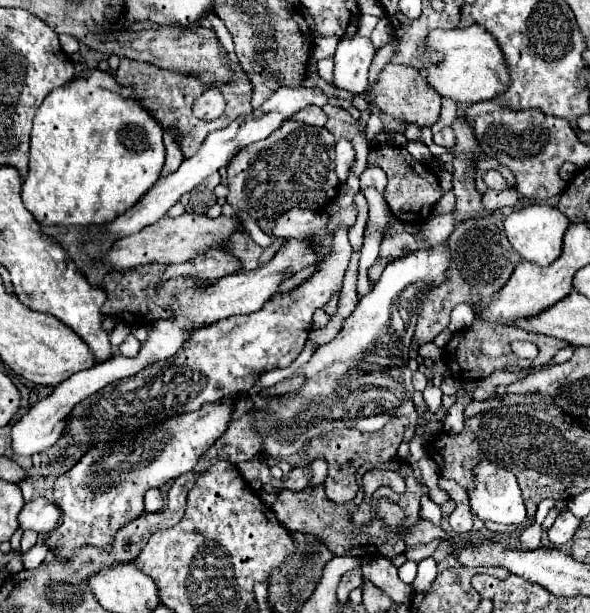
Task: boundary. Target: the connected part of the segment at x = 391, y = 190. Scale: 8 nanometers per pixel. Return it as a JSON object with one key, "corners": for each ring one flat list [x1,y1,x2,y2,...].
{"corners":[[373,146,367,162,373,166,381,166,385,170,387,186,383,196,397,220,409,222,409,224,417,224,417,222,421,224,429,220,433,206,443,196,443,190,439,186,439,178,433,174,433,170,427,164,417,162,407,150,399,146]]}

